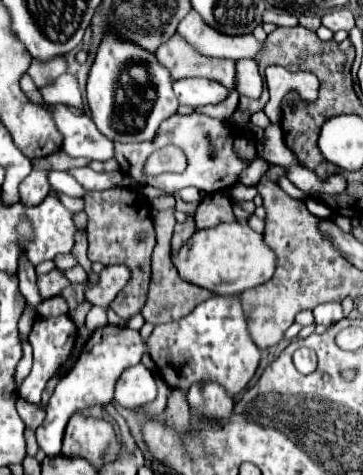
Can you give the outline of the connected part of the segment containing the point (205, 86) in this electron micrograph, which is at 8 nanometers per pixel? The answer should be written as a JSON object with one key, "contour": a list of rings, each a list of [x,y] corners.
{"contour":[[[180,79],[174,81],[174,93],[182,105],[204,107],[226,101],[230,89],[212,79]]]}

